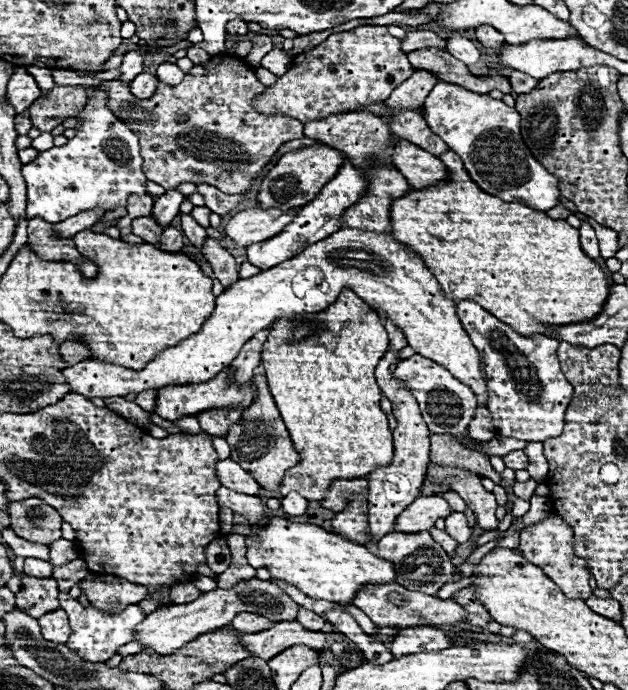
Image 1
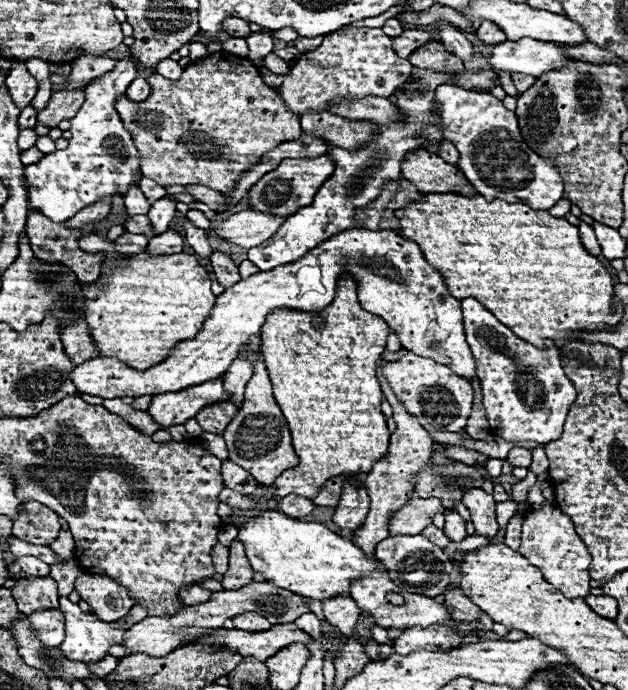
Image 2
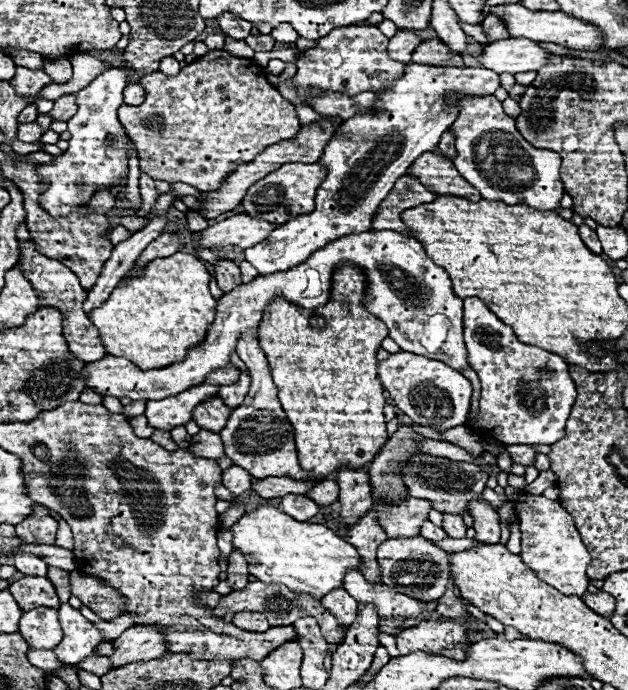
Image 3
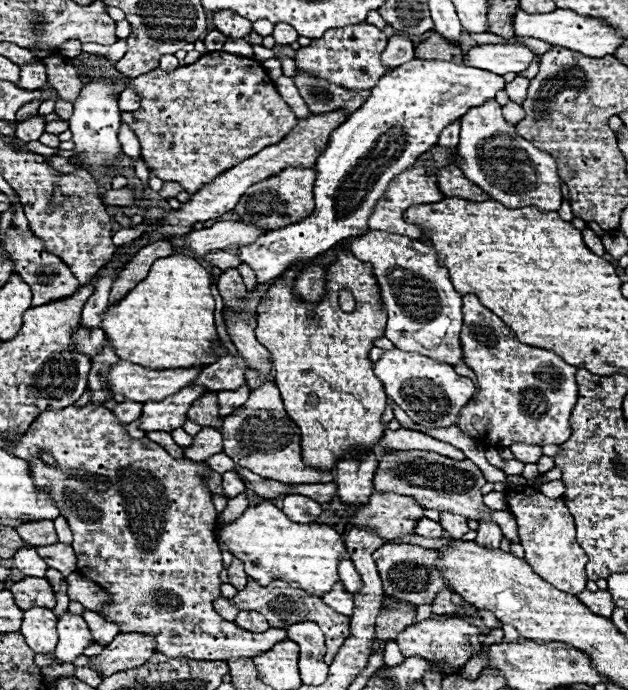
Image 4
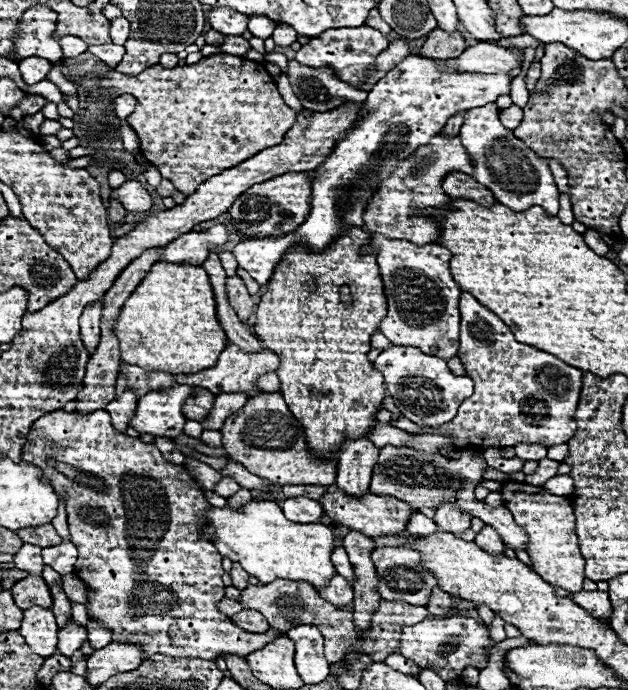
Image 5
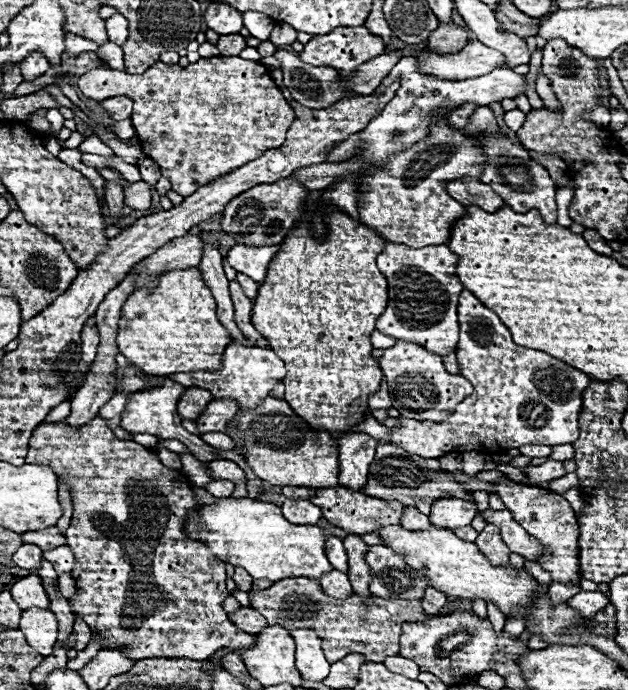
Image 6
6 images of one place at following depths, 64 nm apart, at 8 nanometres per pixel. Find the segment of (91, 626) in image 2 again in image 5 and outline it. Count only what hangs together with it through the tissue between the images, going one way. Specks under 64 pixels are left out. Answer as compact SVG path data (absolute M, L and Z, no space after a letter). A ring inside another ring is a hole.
M70 622L58 632L58 650L62 656L72 656L72 652L80 650L84 640L86 640L86 628L80 628L74 622Z

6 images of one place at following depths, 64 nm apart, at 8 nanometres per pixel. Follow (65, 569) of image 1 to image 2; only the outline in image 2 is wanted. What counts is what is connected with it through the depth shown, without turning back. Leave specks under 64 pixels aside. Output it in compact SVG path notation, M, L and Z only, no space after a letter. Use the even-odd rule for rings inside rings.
M56 564L50 566L50 578L56 580L60 596L68 596L74 590L74 580L82 574L78 564Z

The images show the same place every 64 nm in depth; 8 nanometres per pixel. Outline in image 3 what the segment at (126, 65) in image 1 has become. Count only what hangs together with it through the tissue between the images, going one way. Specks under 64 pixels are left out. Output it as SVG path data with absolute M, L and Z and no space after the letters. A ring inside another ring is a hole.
M110 68L104 74L96 76L88 86L84 86L80 92L76 92L76 102L78 102L78 112L68 120L68 132L72 134L70 138L70 148L62 154L56 156L52 164L42 164L38 168L38 174L48 178L48 188L42 194L42 208L50 212L52 216L68 216L78 204L90 200L96 190L108 190L116 184L124 184L124 178L128 174L128 152L126 152L126 132L122 124L118 122L118 108L122 106L122 92L128 86L128 74L126 68Z

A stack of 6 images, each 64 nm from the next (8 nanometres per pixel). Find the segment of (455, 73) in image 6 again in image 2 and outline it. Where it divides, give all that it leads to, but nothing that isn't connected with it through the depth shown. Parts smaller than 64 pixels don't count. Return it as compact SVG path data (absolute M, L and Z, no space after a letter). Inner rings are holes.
M524 38L524 40L506 40L504 44L496 44L492 48L490 54L490 66L494 70L502 70L502 72L520 72L520 74L532 74L532 76L540 76L542 72L560 68L568 62L570 58L564 56L560 52L560 44L552 44L552 42L540 42L540 40L532 40L532 38Z

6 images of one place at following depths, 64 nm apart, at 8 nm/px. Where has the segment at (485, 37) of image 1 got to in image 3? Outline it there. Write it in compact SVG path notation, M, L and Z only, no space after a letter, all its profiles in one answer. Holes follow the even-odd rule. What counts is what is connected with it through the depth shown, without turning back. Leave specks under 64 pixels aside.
M486 16L484 22L482 22L482 28L484 28L484 32L488 34L488 38L492 42L494 40L506 40L506 38L510 38L510 32L508 32L506 24L498 16Z

